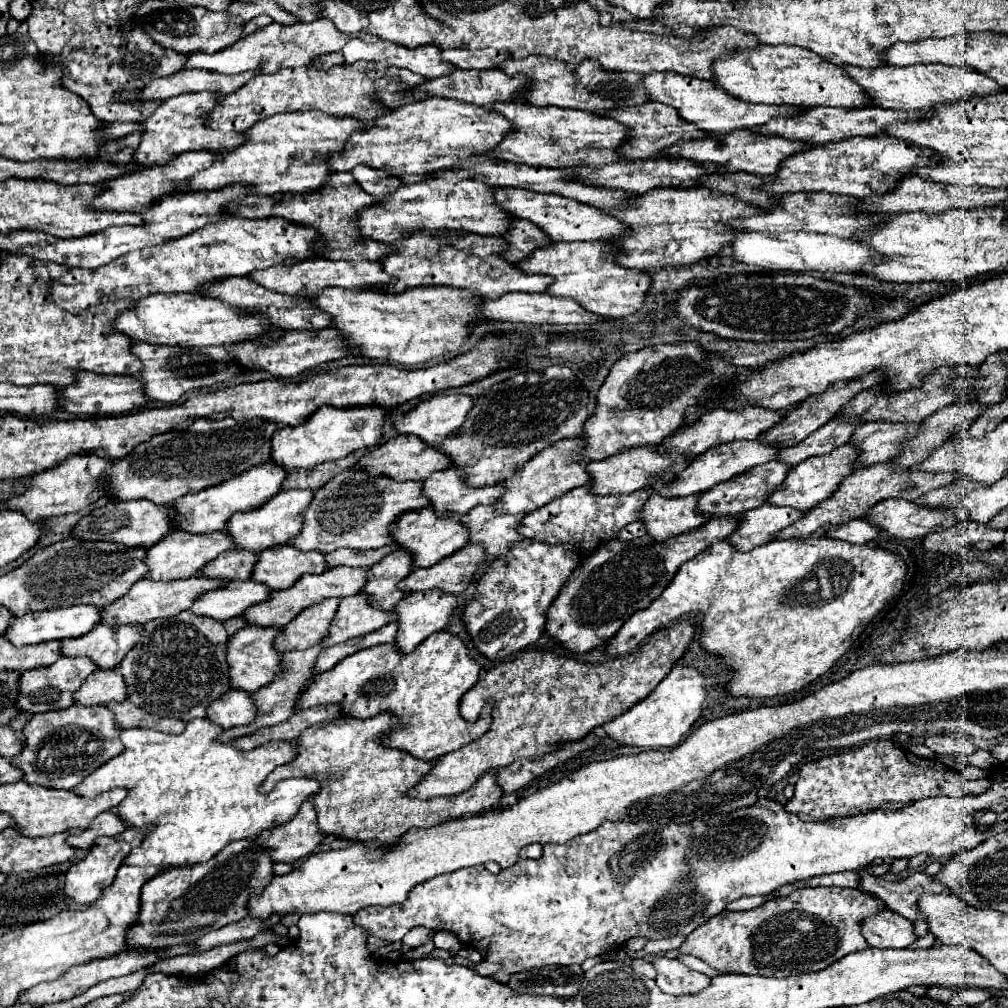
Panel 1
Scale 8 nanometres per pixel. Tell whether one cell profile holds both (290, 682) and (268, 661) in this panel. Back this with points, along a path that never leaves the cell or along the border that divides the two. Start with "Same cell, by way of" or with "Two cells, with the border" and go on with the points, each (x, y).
Two cells, with the border (252, 694), (260, 691), (261, 687), (269, 686), (275, 679), (280, 678), (284, 674), (283, 655)

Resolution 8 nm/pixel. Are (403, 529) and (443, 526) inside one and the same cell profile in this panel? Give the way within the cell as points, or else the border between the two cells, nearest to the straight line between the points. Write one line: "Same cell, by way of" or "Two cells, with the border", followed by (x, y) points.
Same cell, by way of (405, 531)

